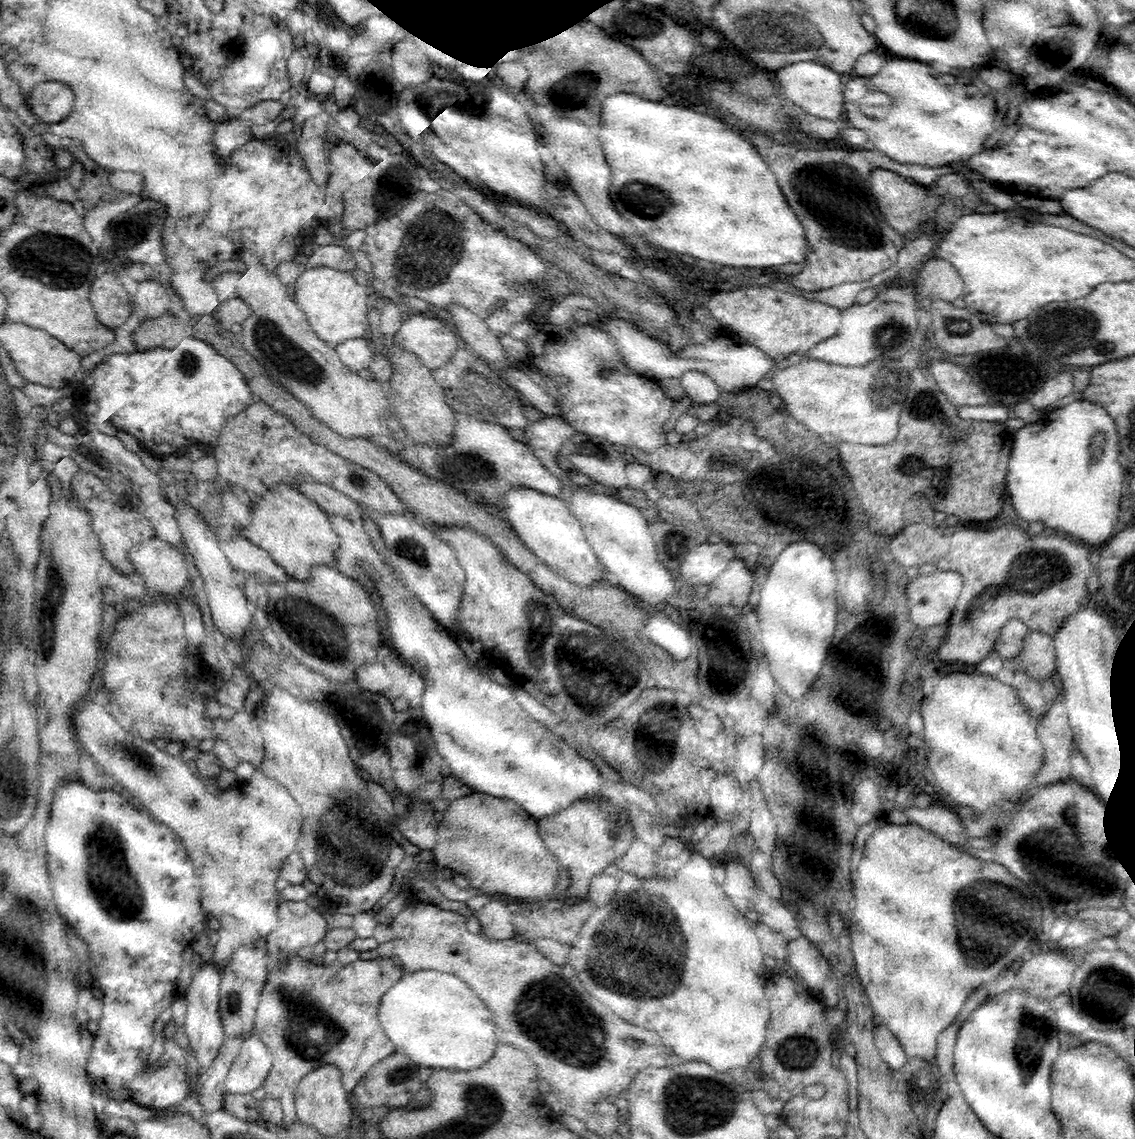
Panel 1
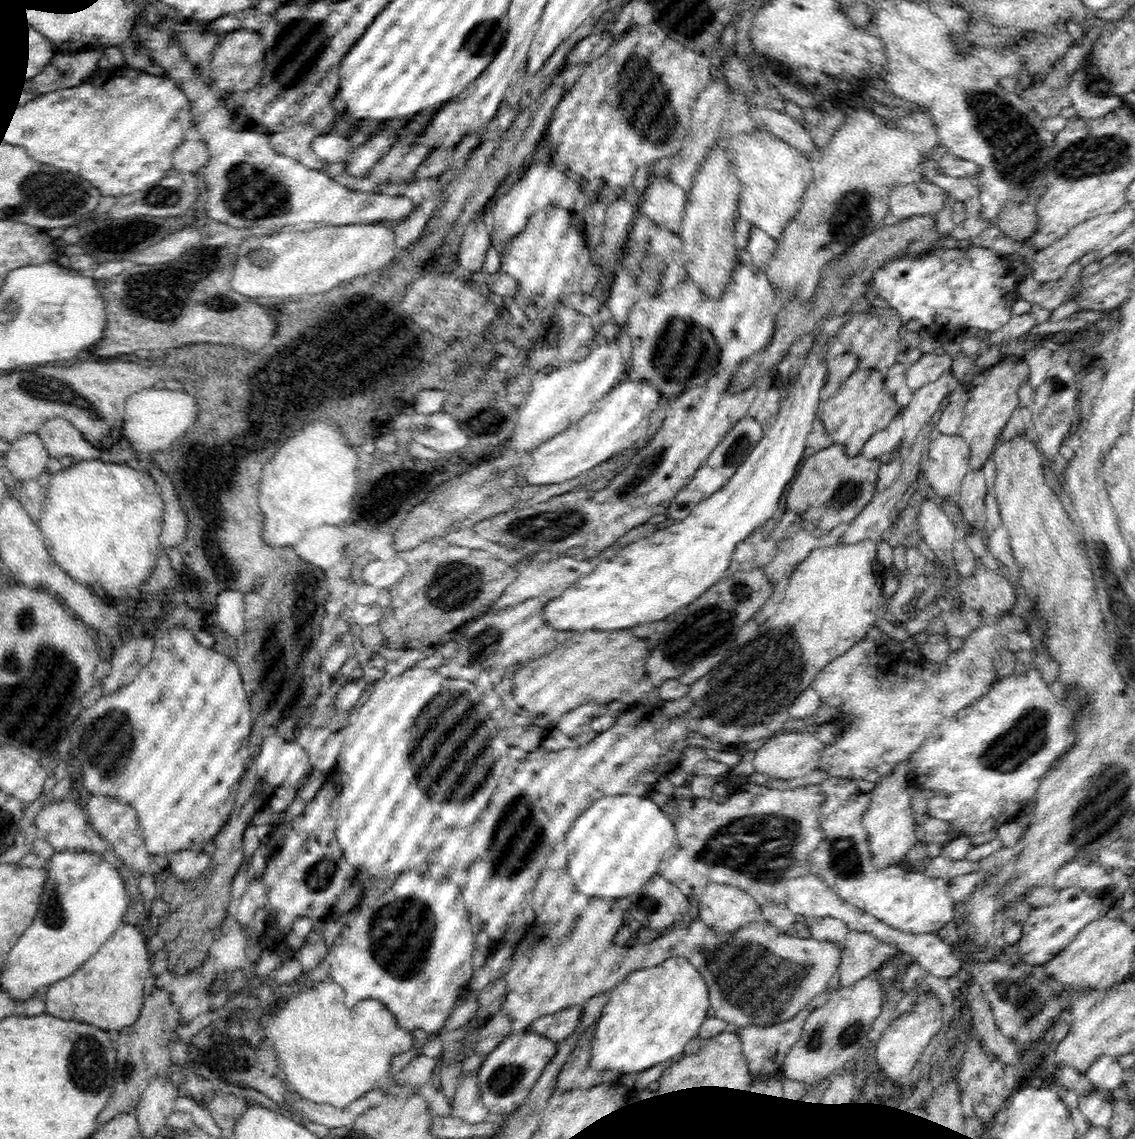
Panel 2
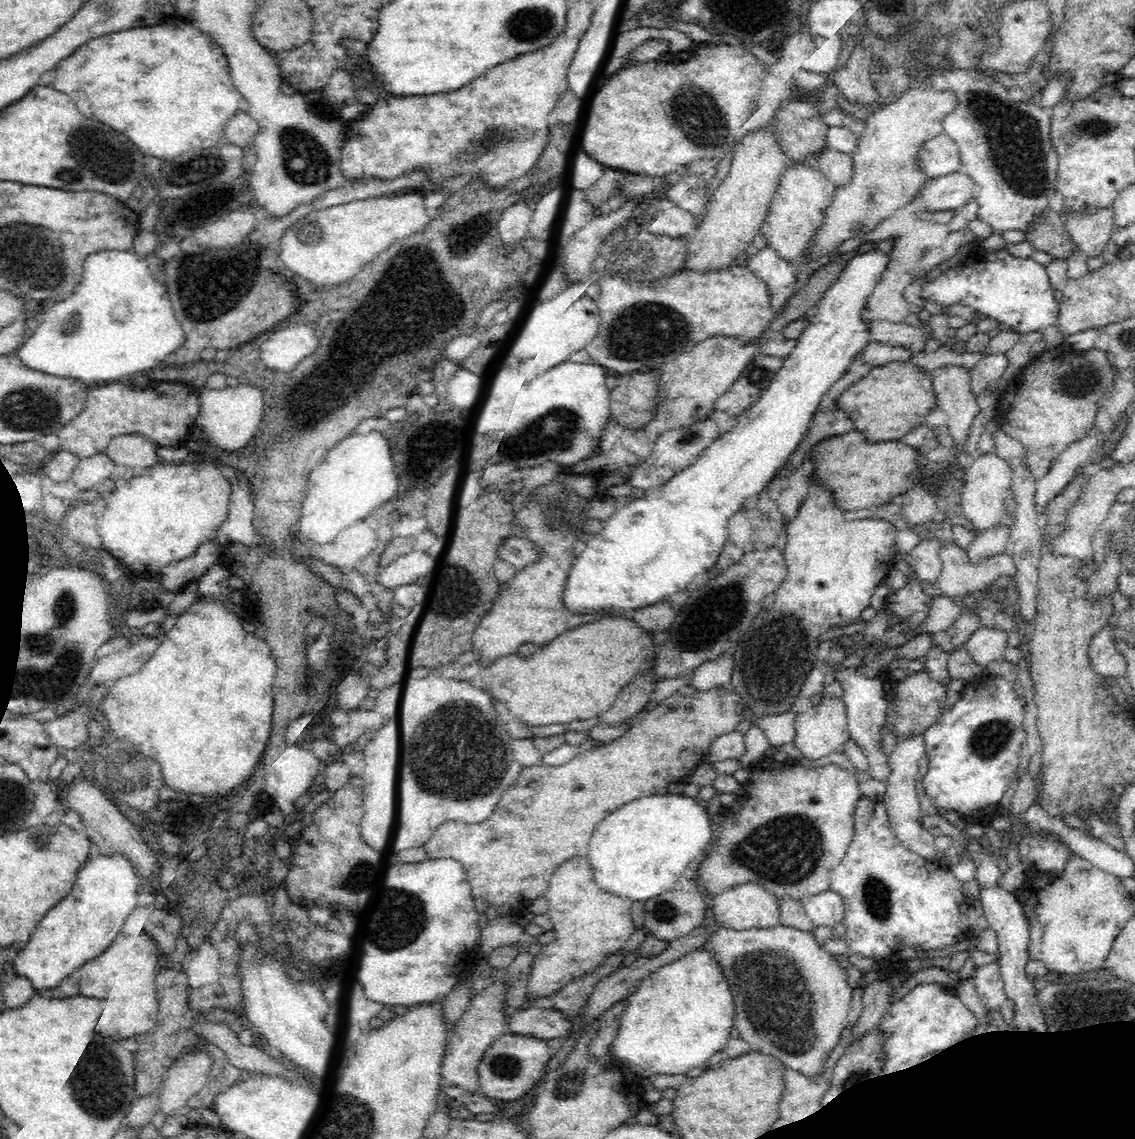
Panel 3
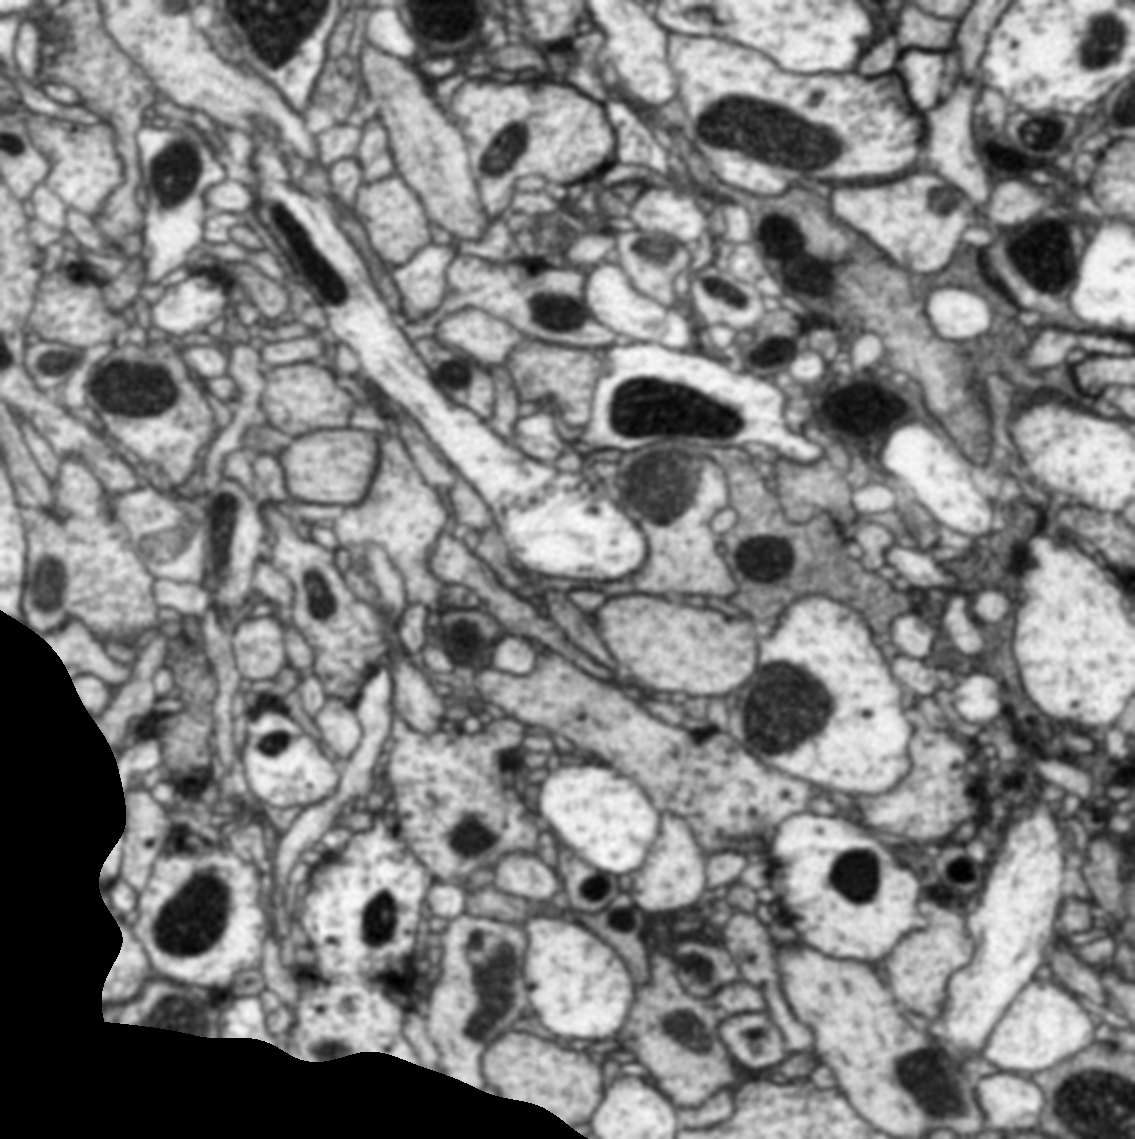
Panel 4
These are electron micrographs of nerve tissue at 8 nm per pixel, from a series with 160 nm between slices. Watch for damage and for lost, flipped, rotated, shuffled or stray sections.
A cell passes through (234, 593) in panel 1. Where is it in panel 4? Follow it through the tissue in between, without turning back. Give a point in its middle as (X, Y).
(208, 362)

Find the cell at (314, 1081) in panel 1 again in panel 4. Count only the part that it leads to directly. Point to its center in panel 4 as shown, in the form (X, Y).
(524, 876)

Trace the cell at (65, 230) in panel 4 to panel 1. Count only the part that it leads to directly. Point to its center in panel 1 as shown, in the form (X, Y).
(41, 360)

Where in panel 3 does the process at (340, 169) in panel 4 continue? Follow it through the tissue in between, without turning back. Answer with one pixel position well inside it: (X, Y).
(836, 167)

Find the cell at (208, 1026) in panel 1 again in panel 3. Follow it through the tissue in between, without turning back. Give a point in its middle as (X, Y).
(902, 804)

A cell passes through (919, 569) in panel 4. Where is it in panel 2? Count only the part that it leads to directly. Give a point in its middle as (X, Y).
(381, 574)

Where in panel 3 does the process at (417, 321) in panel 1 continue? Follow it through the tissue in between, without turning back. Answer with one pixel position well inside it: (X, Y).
(670, 221)

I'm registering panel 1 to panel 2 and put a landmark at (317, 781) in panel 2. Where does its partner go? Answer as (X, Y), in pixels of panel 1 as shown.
(783, 966)

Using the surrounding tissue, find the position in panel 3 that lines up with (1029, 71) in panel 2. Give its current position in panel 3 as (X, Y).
(1005, 41)

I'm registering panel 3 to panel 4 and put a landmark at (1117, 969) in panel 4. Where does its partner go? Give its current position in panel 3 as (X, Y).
(174, 1046)

